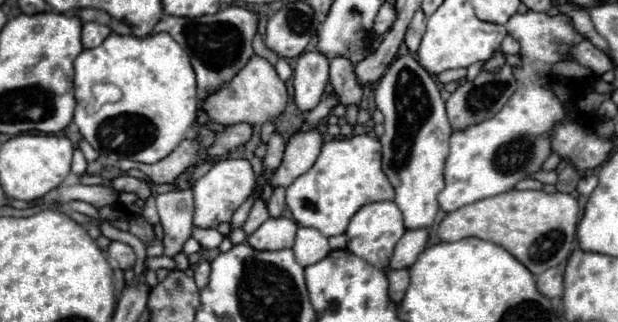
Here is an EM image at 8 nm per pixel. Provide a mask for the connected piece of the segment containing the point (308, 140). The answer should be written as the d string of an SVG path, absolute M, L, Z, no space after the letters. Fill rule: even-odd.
M317 130L295 132L287 140L283 162L271 178L271 188L275 188L275 186L287 188L291 182L295 182L295 178L305 174L315 164L321 144L323 144L323 140Z

